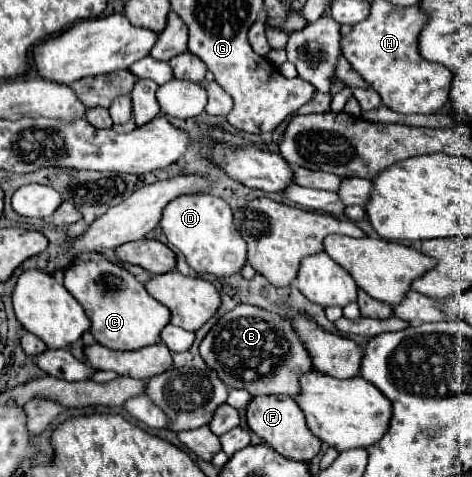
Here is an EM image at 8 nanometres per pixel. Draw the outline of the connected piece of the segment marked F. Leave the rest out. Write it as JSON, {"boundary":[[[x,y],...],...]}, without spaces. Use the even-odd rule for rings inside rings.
{"boundary":[[[288,395],[254,397],[246,407],[246,423],[248,423],[250,431],[254,431],[260,439],[264,439],[282,457],[290,457],[294,461],[310,461],[320,451],[320,439],[316,439],[308,431],[300,407]]]}

